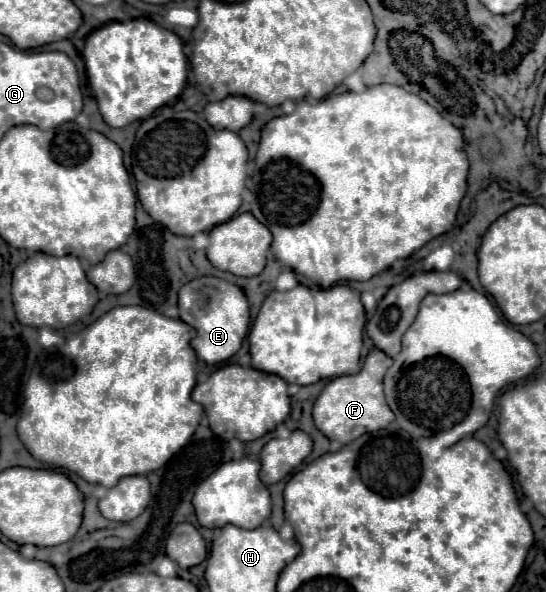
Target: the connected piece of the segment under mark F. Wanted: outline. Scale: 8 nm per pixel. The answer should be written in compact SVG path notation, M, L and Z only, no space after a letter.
M373 350L365 358L363 368L357 374L339 376L331 380L315 400L313 406L315 426L329 440L339 440L341 444L349 444L357 436L363 436L367 432L377 432L387 428L395 420L391 408L385 404L385 394L383 394L383 376L391 364L393 360L389 356L385 356L381 350Z

